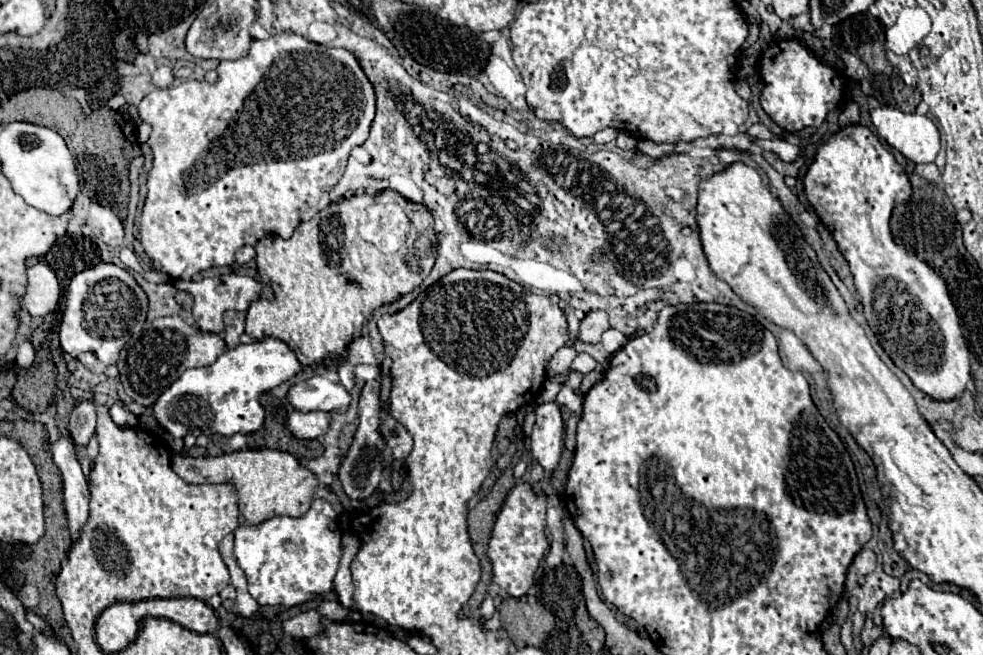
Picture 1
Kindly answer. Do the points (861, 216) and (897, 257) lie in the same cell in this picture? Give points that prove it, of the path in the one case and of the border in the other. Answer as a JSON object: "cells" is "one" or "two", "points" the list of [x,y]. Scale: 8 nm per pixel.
{"cells":"one","points":[[874,246]]}

